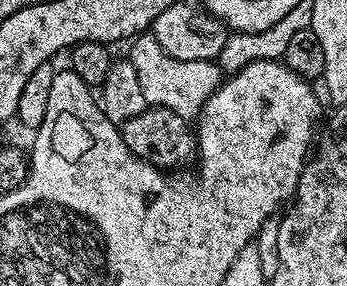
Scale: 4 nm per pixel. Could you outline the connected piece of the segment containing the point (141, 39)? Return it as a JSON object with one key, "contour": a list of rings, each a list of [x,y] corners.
{"contour":[[[139,35],[129,42],[128,59],[136,67],[136,79],[144,90],[147,106],[176,111],[187,119],[197,118],[204,103],[222,84],[224,73],[214,61],[177,61],[156,43],[153,35]]]}

